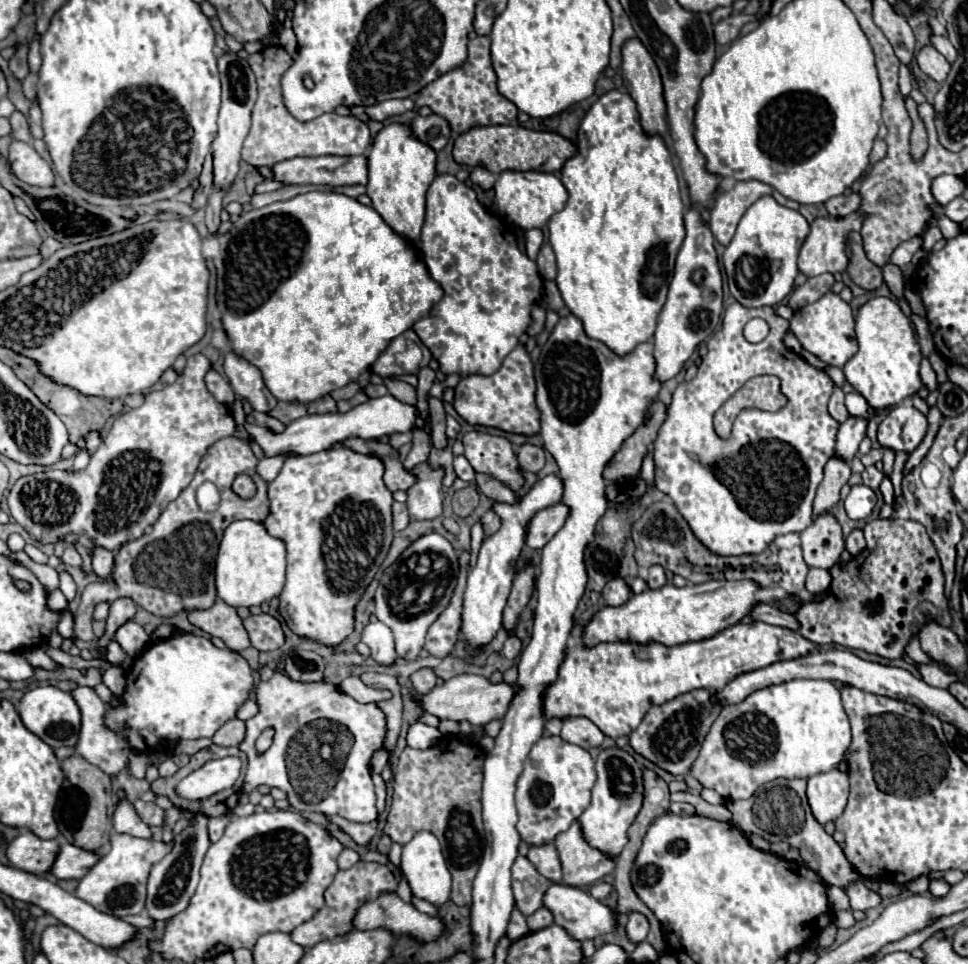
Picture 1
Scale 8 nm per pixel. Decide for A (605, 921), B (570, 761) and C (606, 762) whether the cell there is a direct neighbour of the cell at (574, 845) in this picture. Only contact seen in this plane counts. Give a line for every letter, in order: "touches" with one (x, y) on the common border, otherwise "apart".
A: touches (573, 886)
B: touches (566, 829)
C: touches (593, 844)

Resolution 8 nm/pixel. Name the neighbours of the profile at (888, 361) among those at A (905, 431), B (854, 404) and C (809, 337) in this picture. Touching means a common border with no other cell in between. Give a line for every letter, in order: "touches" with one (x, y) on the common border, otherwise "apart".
A: touches (896, 406)
B: touches (866, 401)
C: touches (856, 340)

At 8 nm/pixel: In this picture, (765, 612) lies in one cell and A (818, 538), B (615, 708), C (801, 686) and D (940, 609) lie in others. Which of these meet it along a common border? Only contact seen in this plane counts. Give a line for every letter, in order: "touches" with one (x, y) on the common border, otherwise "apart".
A: apart
B: touches (774, 624)
C: apart
D: touches (797, 622)

